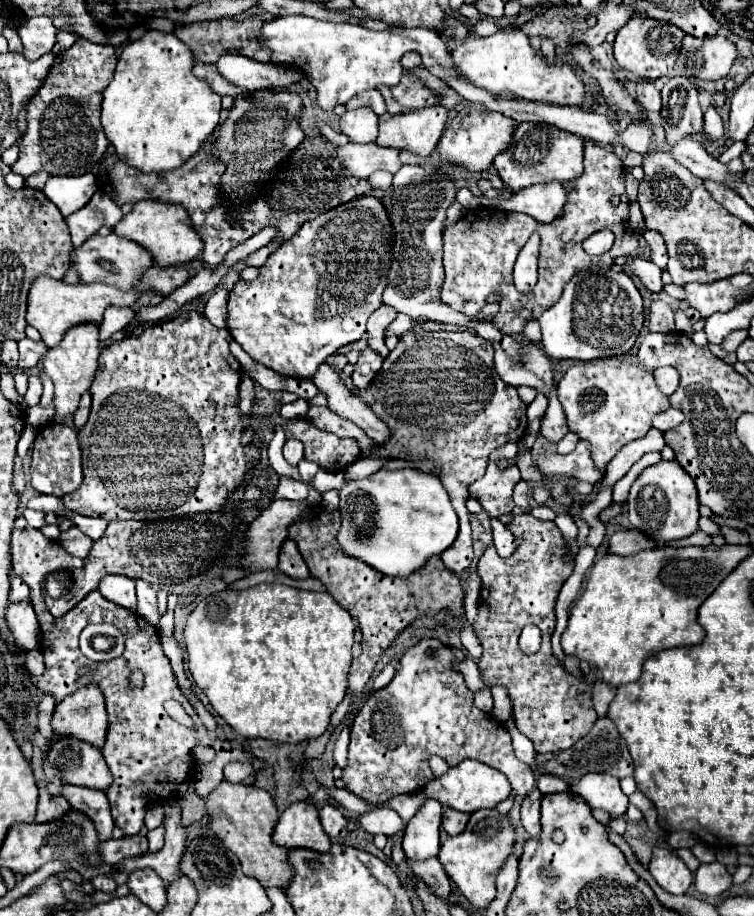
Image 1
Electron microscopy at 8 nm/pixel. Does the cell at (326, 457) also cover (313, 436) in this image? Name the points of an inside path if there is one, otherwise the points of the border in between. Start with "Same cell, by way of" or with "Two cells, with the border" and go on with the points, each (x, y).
Same cell, by way of (328, 444)

